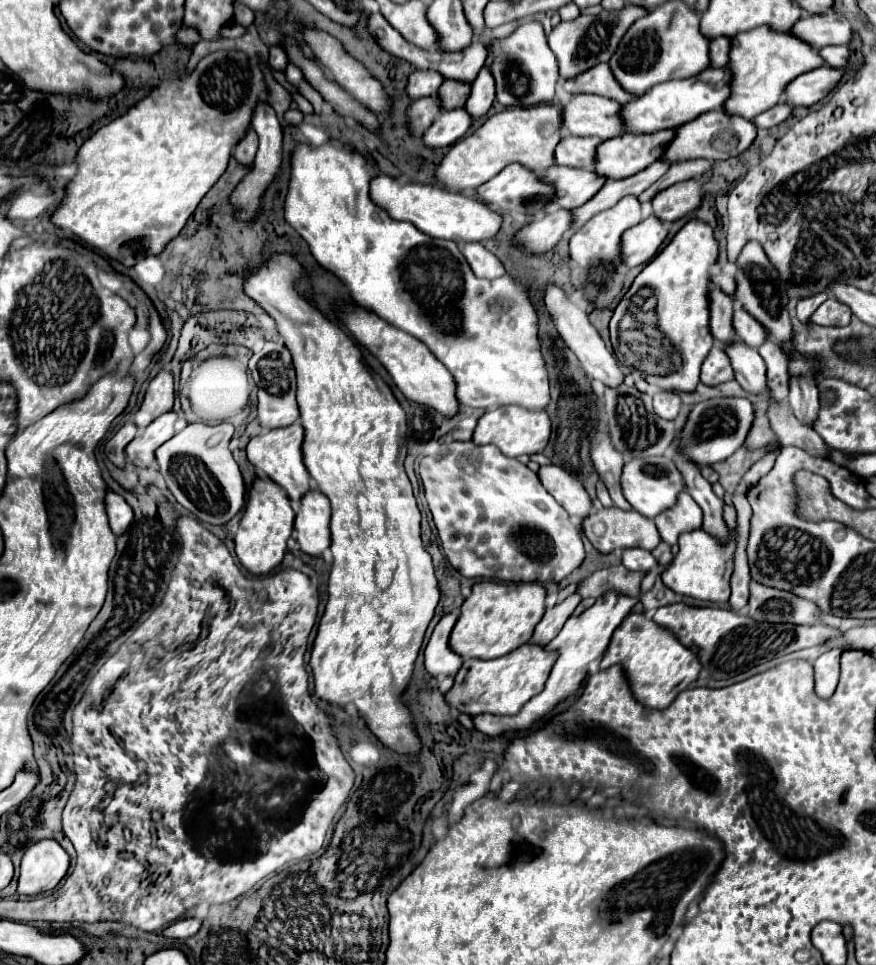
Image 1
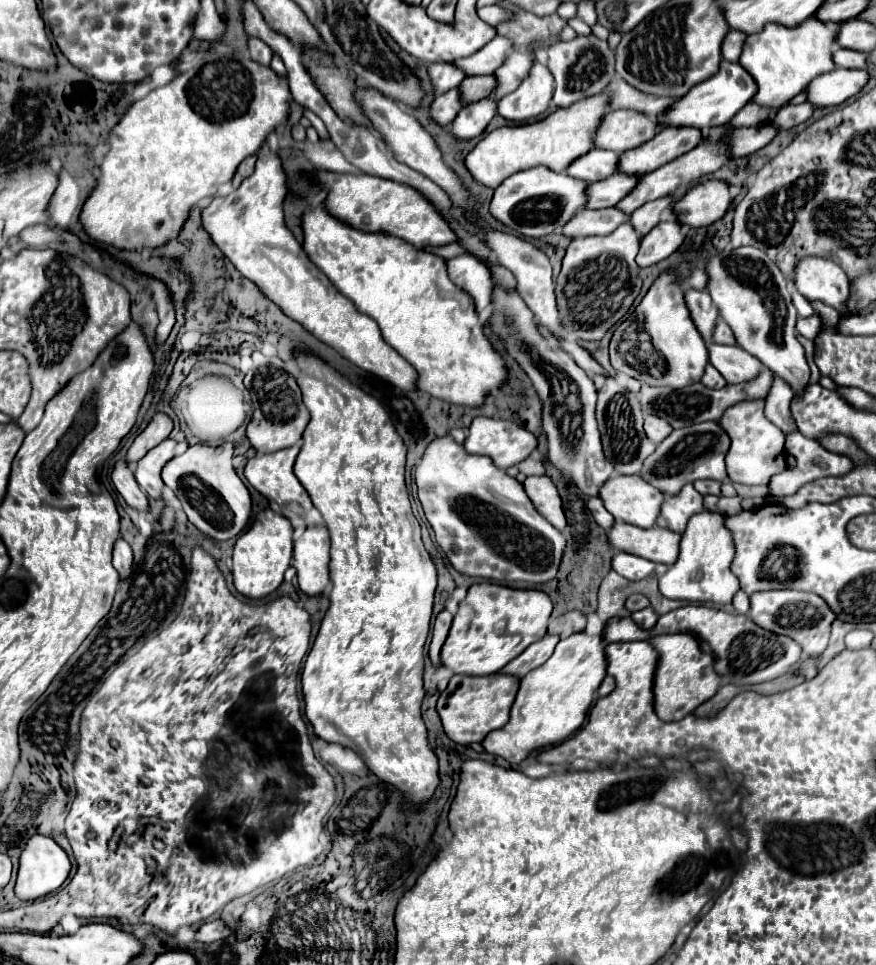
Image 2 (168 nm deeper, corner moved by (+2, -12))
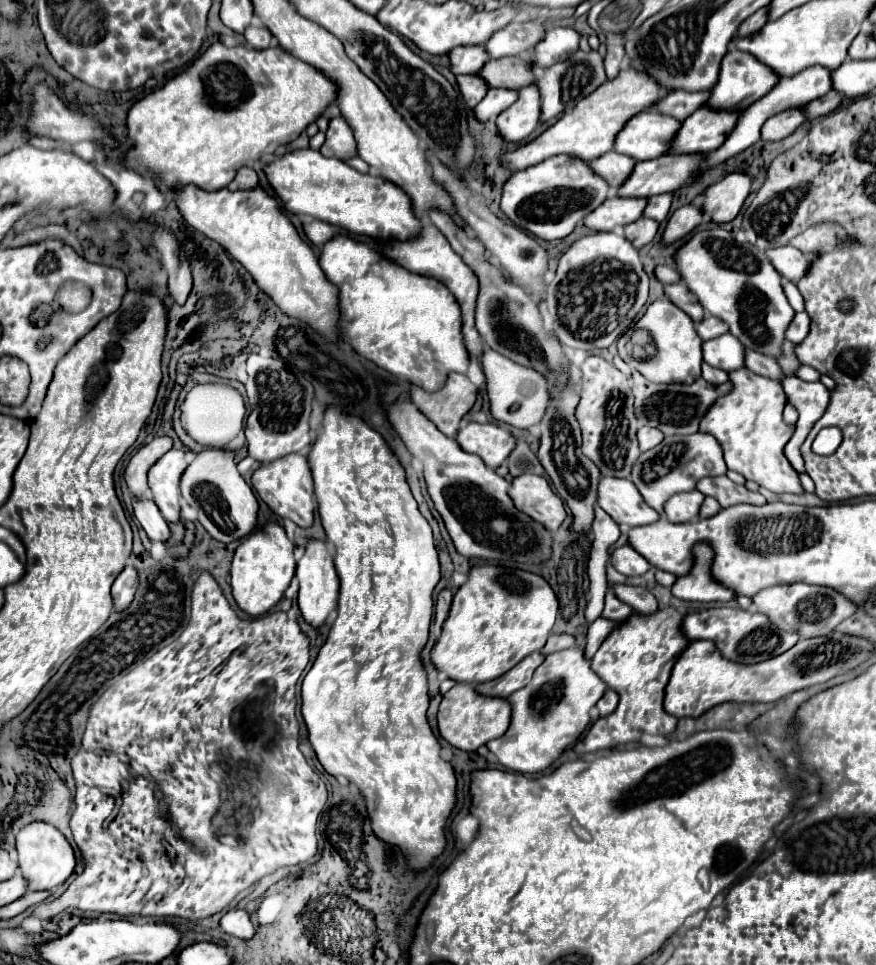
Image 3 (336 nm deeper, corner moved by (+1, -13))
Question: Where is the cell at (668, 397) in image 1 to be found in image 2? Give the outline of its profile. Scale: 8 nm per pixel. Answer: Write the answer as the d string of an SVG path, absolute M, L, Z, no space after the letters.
M649 415L649 417L645 417L645 435L657 445L657 443L661 443L673 429L671 429L671 425L665 421L665 419L659 419L659 417L655 417L655 415Z

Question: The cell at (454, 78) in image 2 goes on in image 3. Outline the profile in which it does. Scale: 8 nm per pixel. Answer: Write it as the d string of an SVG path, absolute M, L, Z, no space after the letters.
M454 48L454 52L448 54L450 60L450 72L454 76L468 76L476 74L478 68L486 62L486 52L482 48Z

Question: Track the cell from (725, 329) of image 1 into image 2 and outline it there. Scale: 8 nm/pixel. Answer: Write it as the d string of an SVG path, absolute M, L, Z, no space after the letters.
M687 289L685 291L685 303L687 303L687 309L691 313L691 319L693 319L695 327L703 335L705 343L709 343L711 335L713 335L715 321L719 317L719 311L713 307L713 301L709 299L707 293L697 291L697 289Z

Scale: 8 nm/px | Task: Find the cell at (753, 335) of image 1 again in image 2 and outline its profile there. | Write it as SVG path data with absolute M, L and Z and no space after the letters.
M717 319L717 325L713 329L713 341L715 343L723 343L723 345L735 345L737 343L731 327L723 319Z

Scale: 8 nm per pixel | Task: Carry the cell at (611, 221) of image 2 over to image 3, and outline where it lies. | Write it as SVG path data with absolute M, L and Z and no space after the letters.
M608 198L584 218L584 224L594 232L612 232L618 226L626 226L638 220L644 206L646 198Z

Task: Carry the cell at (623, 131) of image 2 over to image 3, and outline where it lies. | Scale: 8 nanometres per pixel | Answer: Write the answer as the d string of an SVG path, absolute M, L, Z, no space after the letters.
M654 110L638 112L626 122L622 132L616 134L614 150L618 154L632 156L638 162L658 158L666 152L678 128L680 122L670 116L658 114Z

